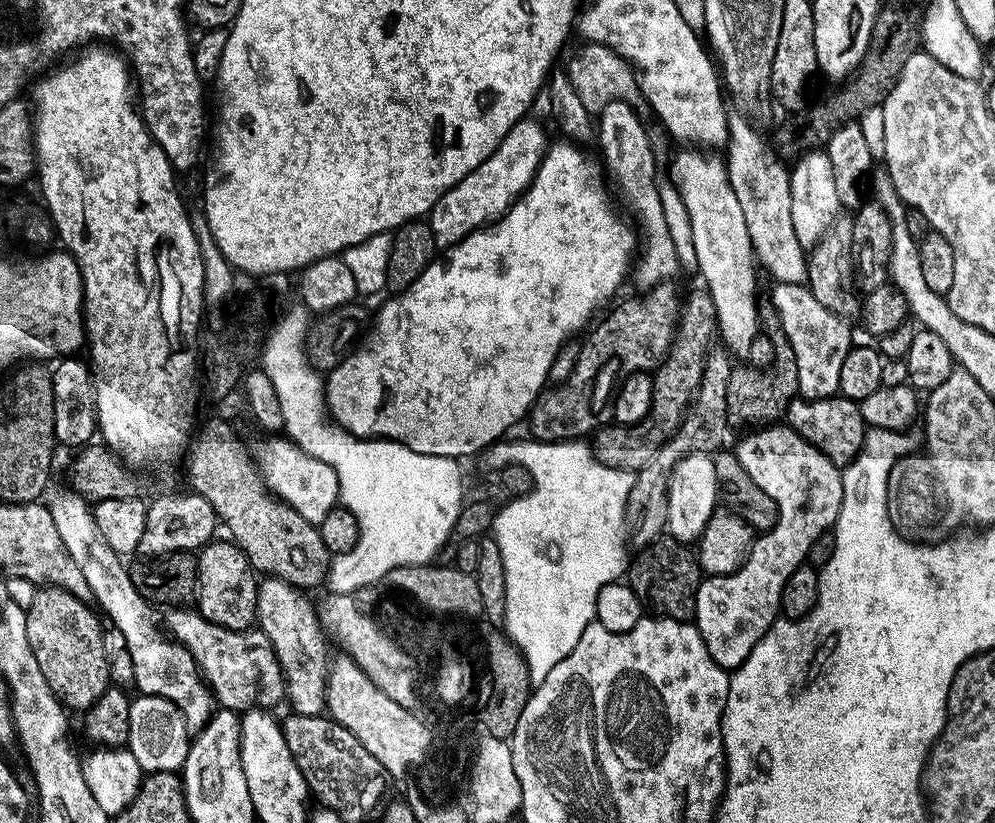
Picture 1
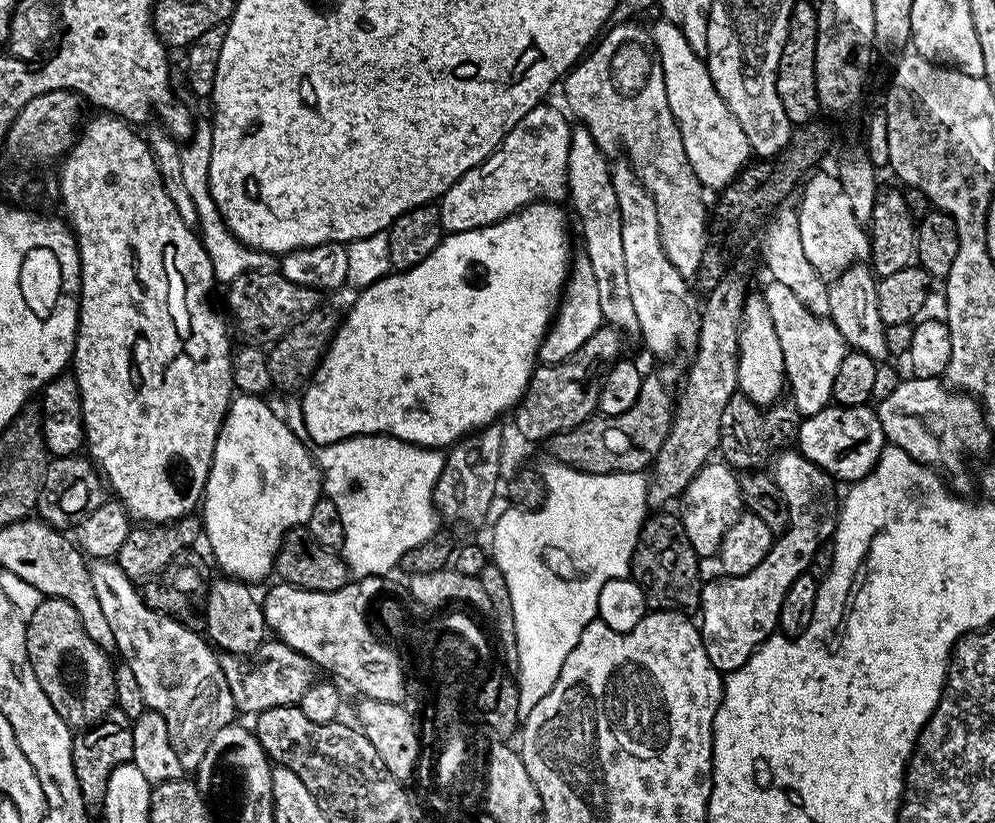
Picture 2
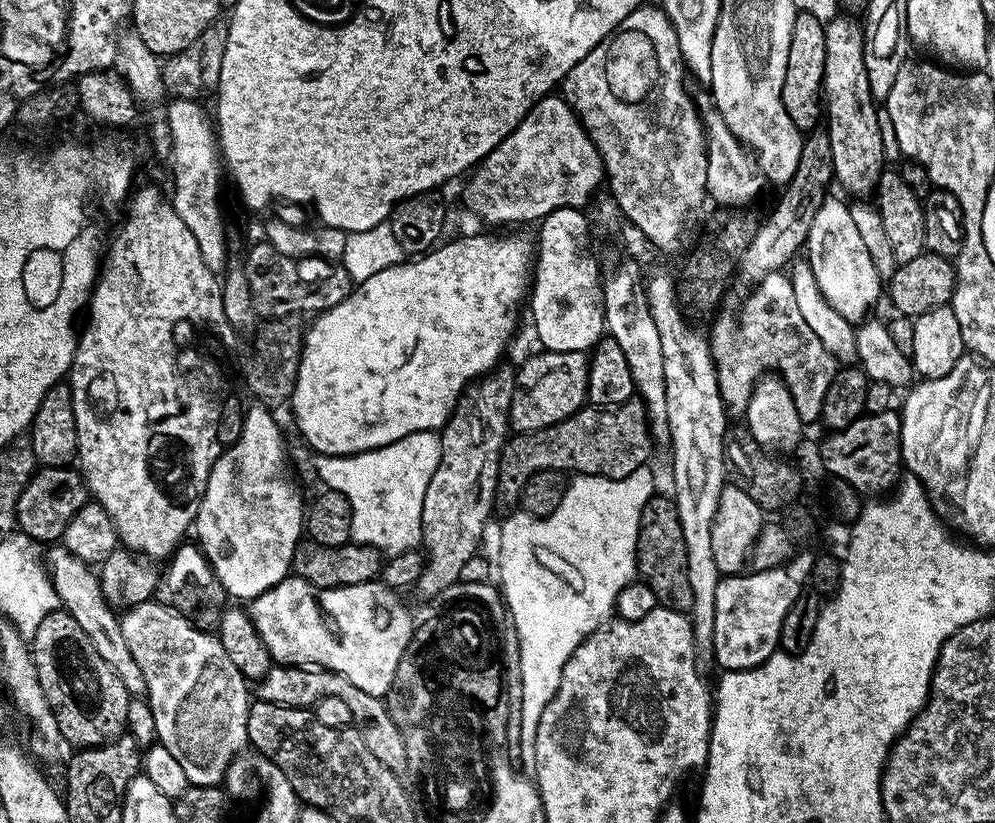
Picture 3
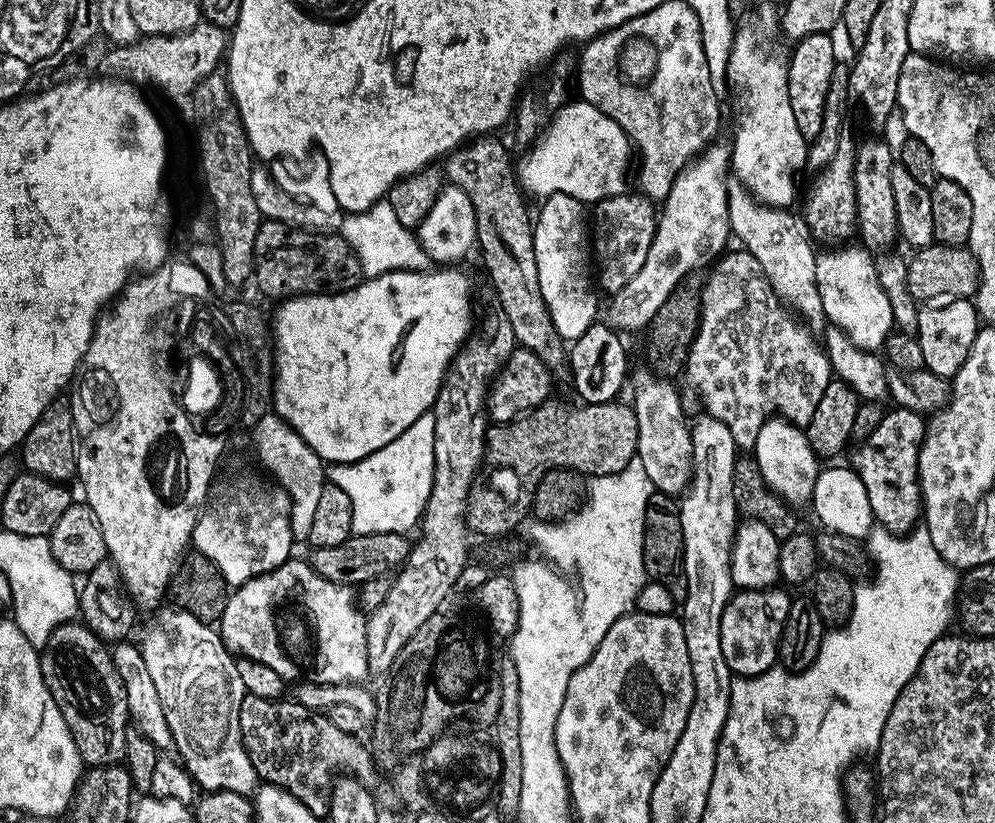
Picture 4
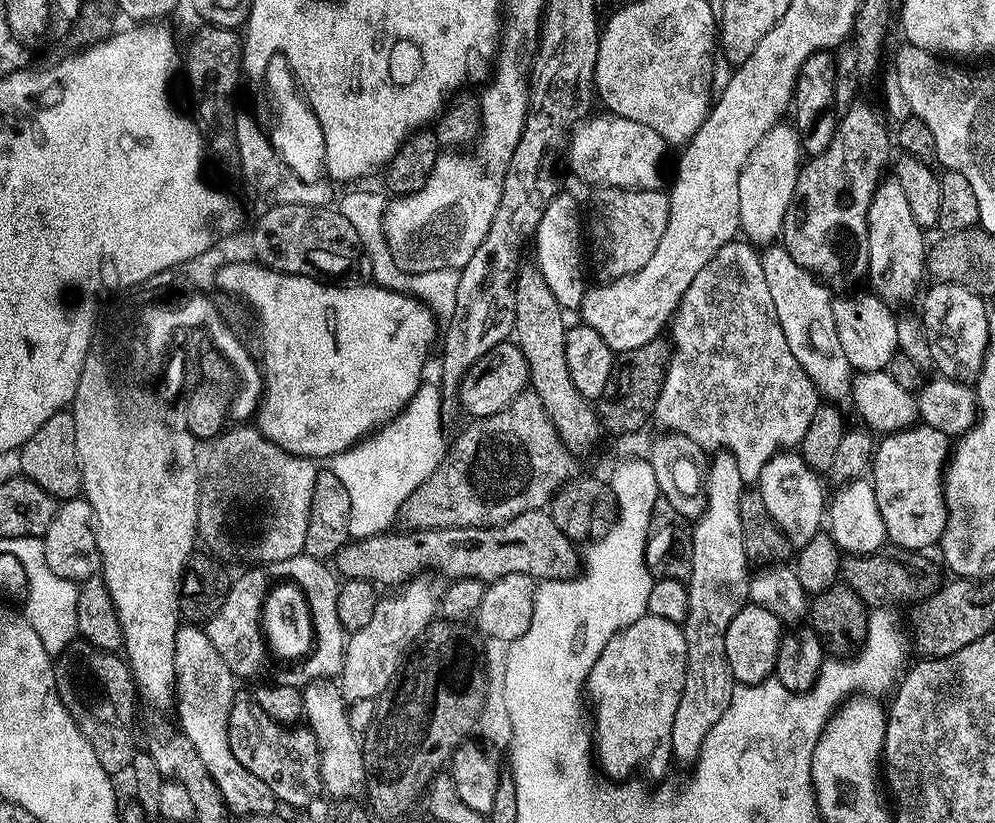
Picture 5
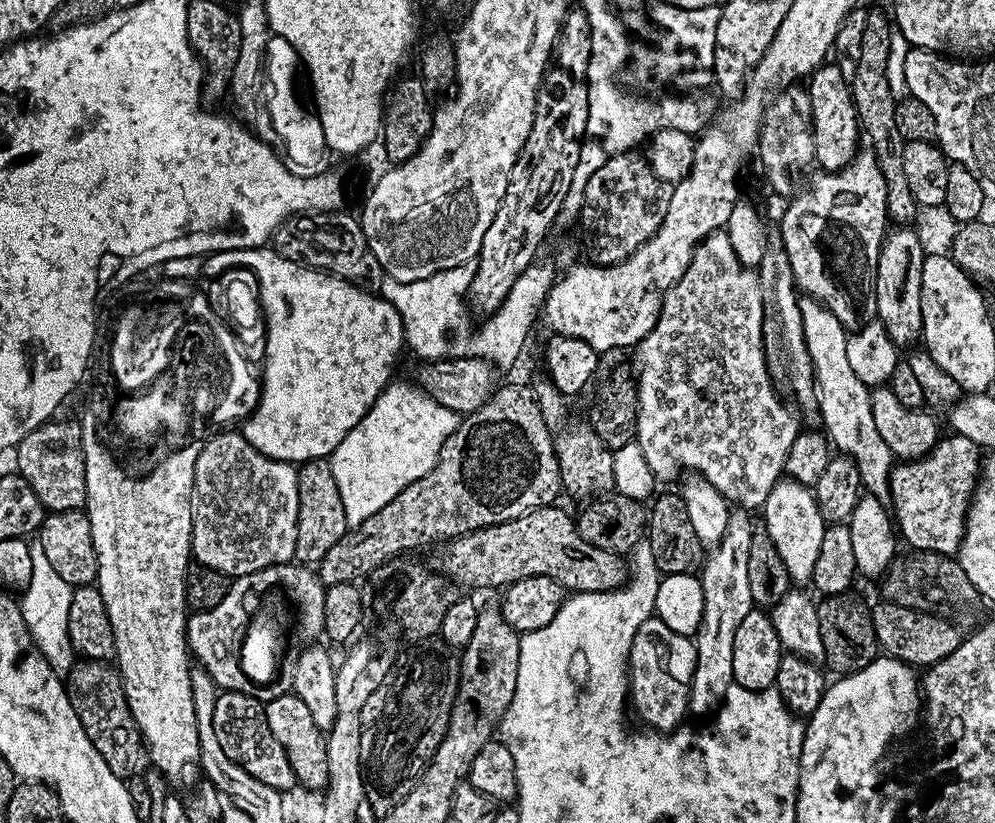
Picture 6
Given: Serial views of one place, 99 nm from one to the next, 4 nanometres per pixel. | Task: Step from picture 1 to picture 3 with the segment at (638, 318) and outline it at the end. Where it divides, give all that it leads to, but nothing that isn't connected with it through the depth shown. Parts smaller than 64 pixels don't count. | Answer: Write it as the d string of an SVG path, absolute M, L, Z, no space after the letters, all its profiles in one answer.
M536 350L536 353L516 368L516 389L510 402L508 422L511 431L527 434L554 426L585 407L588 400L588 352L549 352Z

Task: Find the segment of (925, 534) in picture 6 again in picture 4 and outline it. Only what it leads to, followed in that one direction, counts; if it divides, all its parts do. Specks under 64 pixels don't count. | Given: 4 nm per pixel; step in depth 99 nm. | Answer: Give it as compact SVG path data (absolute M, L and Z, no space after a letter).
M893 407L885 411L882 422L878 422L878 426L874 426L874 430L857 443L860 445L850 460L858 478L862 478L862 486L866 486L873 521L888 532L907 534L917 527L921 519L920 479L916 467L925 431L923 415L914 410Z

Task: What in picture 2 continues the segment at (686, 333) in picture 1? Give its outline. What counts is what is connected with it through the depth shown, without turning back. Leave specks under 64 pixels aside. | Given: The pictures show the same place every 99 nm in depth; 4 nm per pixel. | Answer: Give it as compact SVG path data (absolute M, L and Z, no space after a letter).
M644 376L638 398L626 414L602 416L594 414L586 422L547 441L546 448L561 464L569 464L579 472L614 474L615 472L644 472L655 461L662 442L668 437L674 419L672 396L660 376Z

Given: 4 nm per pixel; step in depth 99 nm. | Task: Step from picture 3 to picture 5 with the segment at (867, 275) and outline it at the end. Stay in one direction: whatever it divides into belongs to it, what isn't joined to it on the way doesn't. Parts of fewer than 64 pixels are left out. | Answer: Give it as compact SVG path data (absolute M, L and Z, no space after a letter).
M840 294L832 301L834 310L834 322L838 326L838 342L842 342L842 350L846 350L846 358L850 366L856 372L882 372L887 369L890 358L897 353L895 326L897 317L893 309L885 304L879 296L848 296L852 294Z

